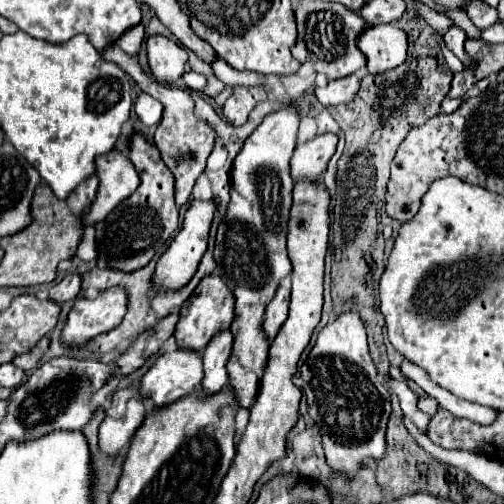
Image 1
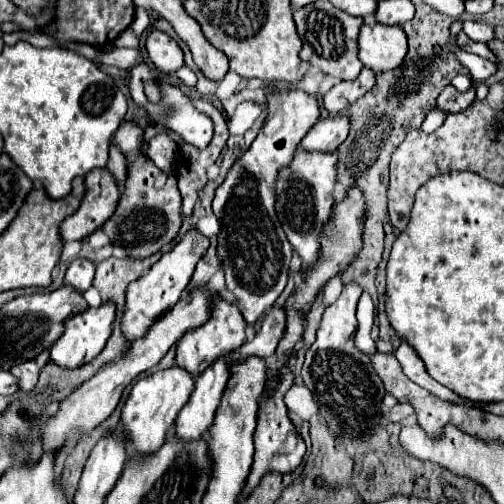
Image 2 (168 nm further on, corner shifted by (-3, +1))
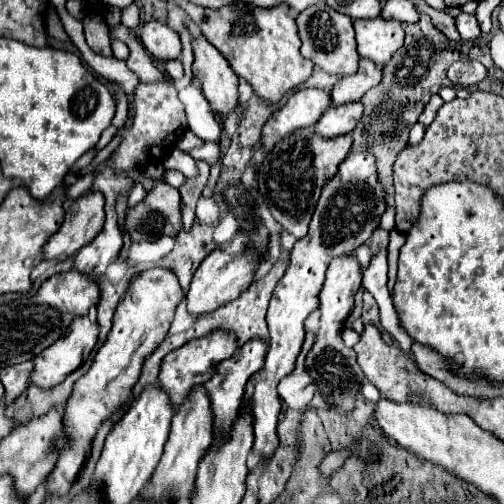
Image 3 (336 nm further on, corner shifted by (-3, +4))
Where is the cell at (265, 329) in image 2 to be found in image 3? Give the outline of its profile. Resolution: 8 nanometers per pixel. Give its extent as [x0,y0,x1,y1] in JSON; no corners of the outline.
[204,337,268,433]

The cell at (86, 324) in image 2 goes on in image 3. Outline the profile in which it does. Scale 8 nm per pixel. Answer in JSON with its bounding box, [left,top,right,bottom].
[32,317,98,389]

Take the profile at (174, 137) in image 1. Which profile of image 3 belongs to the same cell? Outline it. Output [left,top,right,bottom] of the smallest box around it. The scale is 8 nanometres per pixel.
[180,161,210,225]

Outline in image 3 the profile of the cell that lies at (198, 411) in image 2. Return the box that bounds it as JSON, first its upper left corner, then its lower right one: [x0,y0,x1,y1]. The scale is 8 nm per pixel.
[140,385,212,501]

